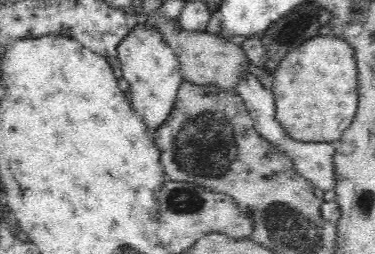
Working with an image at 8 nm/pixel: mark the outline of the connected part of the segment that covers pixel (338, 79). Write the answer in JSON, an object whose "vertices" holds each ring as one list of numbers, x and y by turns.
{"vertices":[[318,35,287,53,275,69,272,93,276,120,288,136,302,142,335,142,356,117,358,69,354,49,334,35]]}

